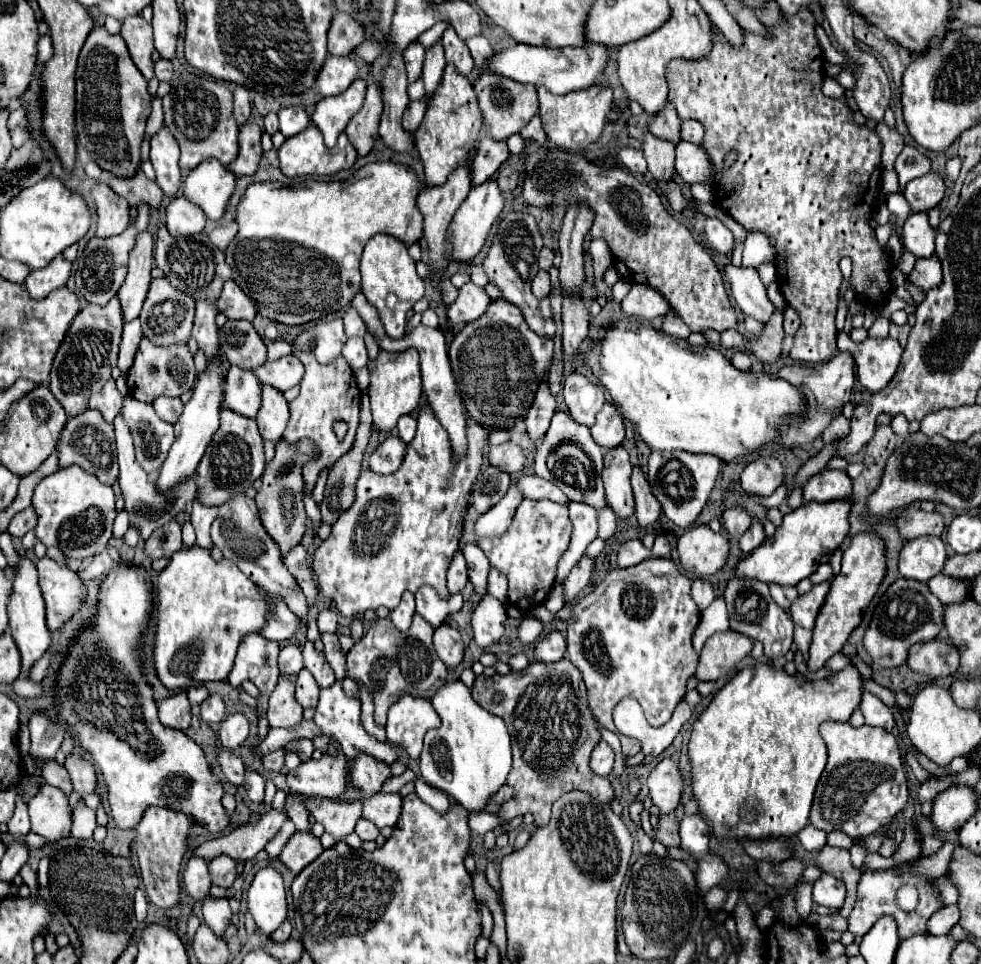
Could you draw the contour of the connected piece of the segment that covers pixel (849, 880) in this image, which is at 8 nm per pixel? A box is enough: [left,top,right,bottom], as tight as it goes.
[816,845,862,917]

